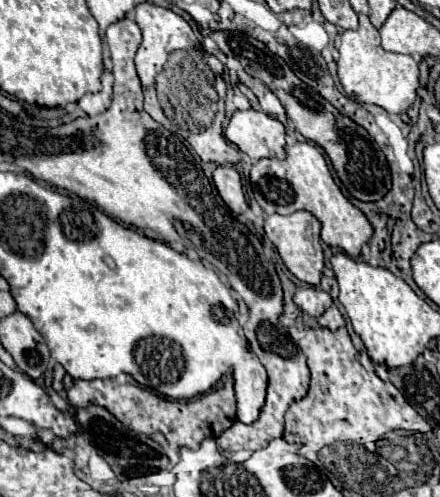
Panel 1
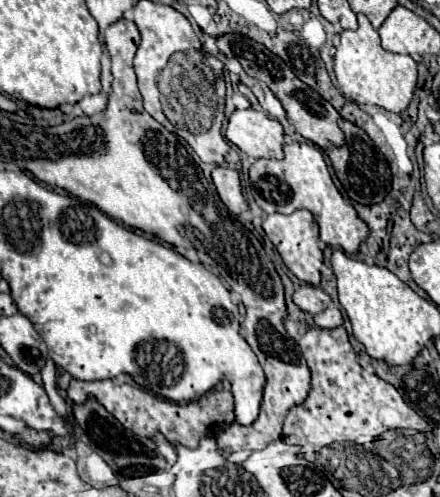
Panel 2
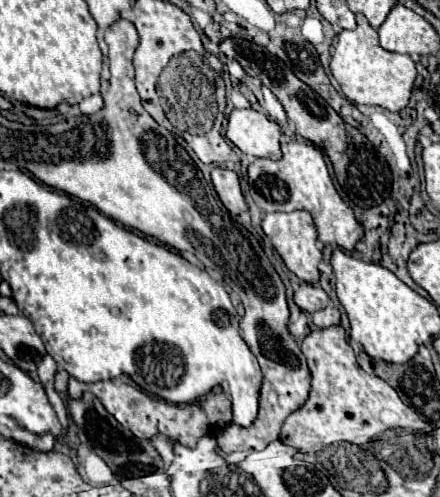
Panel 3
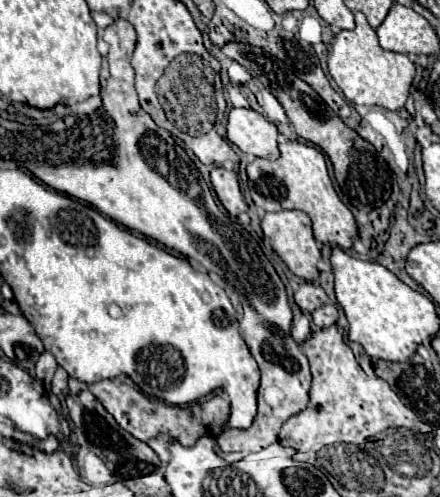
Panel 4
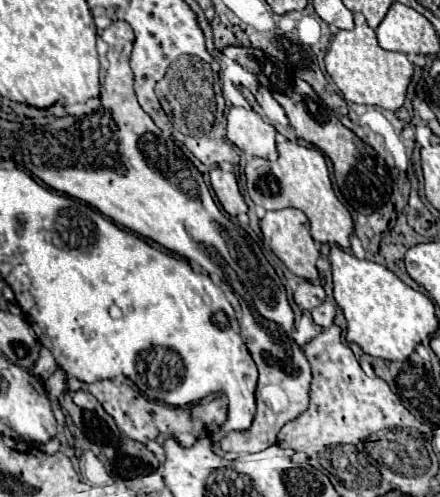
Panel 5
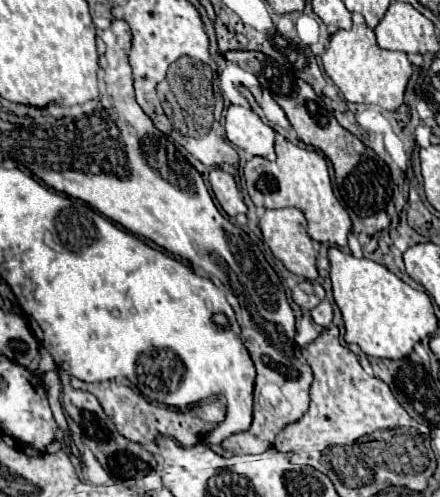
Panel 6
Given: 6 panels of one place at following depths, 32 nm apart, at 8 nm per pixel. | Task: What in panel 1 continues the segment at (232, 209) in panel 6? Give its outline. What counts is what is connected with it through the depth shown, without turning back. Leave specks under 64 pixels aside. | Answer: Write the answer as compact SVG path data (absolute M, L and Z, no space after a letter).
M218 166L214 170L212 178L214 178L214 184L216 184L220 198L234 214L242 214L248 210L248 204L246 204L244 192L242 192L240 174L232 166Z

